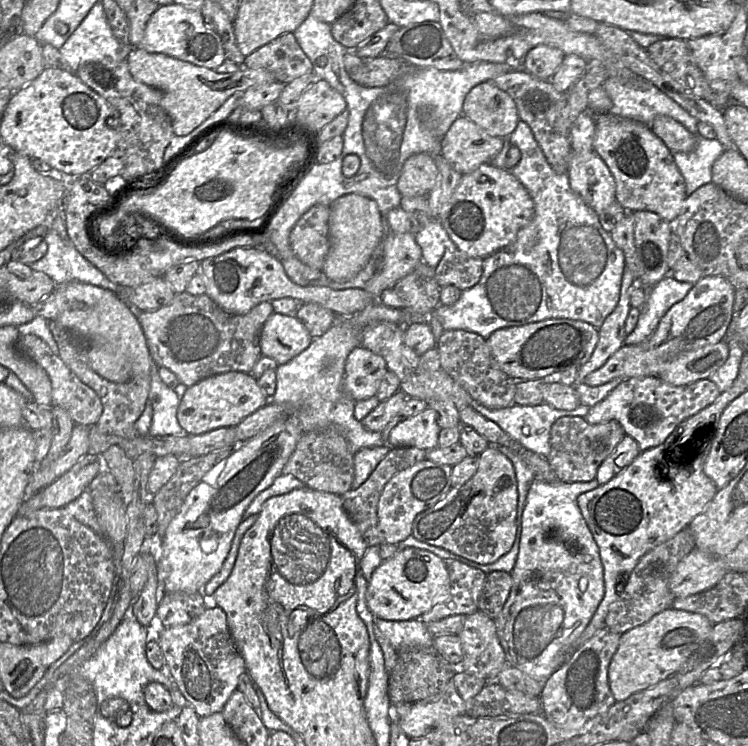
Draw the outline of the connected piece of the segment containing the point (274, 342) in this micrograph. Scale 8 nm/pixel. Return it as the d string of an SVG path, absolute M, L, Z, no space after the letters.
M274 312L261 329L260 349L263 356L282 365L303 352L312 339L307 328L296 316Z

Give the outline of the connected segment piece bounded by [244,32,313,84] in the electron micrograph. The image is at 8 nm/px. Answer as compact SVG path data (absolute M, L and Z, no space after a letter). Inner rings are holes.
M293 32L284 33L245 57L248 68L264 68L283 84L305 74L313 74L313 65L298 44Z

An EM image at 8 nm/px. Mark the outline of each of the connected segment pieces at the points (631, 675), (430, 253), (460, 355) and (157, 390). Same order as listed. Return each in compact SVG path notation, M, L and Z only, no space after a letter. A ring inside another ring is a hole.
M670 607L621 635L608 670L610 689L615 700L623 701L632 694L673 676L688 657L707 640L713 625L702 614Z
M435 219L421 226L415 238L422 250L423 260L434 269L437 268L446 251L458 250L442 224Z
M446 330L437 349L442 370L461 384L480 405L489 409L502 409L514 404L517 381L498 367L487 340L482 336L465 330Z
M152 362L148 400L153 407L153 417L148 434L184 437L188 434L177 419L177 410L181 399L161 380L158 369L159 366Z

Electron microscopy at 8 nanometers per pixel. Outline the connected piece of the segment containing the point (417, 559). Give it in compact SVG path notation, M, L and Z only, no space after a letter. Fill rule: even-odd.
M406 548L385 560L375 569L366 591L369 610L377 618L391 621L420 619L450 594L450 579L446 561L431 552Z

